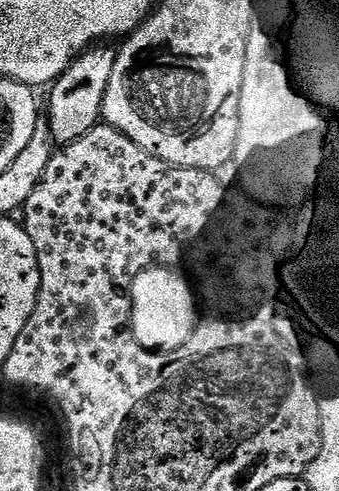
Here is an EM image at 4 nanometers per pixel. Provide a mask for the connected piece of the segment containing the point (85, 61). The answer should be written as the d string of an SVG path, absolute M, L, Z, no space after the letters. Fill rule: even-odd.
M91 46L71 62L68 70L59 80L54 81L50 92L50 105L45 105L44 112L48 117L50 133L55 145L71 144L76 138L88 134L94 125L99 123L102 114L104 94L108 90L108 82L112 78L112 66L116 66L117 51L112 47Z

